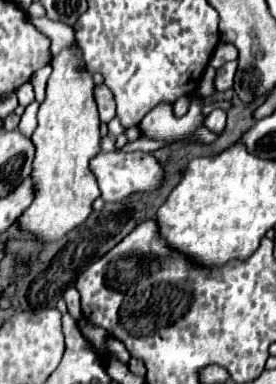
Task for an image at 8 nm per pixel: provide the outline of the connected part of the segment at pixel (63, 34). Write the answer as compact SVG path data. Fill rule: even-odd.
M30 17L30 21L44 33L48 35L50 39L50 51L52 55L56 57L62 49L72 49L72 47L78 47L78 41L76 41L76 35L74 35L74 29L66 23L56 23L56 21L50 21L48 17Z

